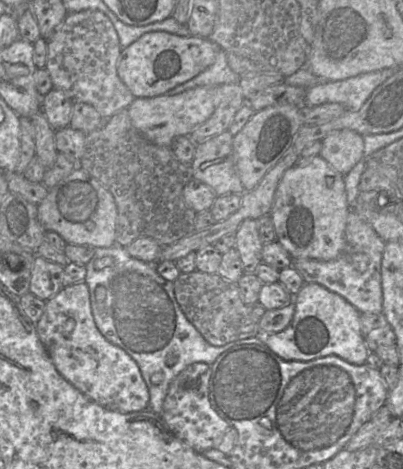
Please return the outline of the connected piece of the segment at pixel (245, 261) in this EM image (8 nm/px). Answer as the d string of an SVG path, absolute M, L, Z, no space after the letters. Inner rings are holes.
M244 220L234 235L235 249L240 254L243 271L252 275L257 266L262 263L263 243L259 237L256 221Z

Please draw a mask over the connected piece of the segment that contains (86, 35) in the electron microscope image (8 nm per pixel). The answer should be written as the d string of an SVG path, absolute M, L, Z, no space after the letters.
M92 10L69 13L47 44L45 69L50 74L54 89L63 92L72 101L89 104L108 119L126 110L136 99L117 73L117 60L123 48L114 25L104 13Z

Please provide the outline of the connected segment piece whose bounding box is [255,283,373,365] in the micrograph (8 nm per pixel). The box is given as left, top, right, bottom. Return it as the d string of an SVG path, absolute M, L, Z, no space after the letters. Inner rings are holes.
M304 283L294 296L295 312L290 324L274 334L260 334L255 338L263 342L276 355L286 361L310 361L335 355L354 364L364 365L371 352L360 328L360 312L342 296L317 283Z

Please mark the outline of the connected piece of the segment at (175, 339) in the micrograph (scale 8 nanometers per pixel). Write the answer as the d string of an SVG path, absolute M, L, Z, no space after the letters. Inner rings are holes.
M118 245L109 248L95 248L93 257L85 265L84 283L89 287L92 313L97 328L111 344L125 351L137 363L149 390L148 409L160 415L169 385L181 371L198 362L210 366L220 354L232 348L236 343L212 346L206 342L182 312L175 298L173 282L162 278L156 271L156 266L157 263L135 259L124 247ZM172 354L177 357L177 362L173 366L168 366L166 360ZM153 372L163 375L159 384L151 382Z

